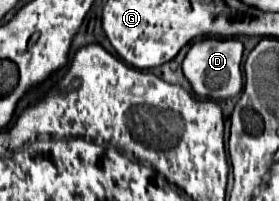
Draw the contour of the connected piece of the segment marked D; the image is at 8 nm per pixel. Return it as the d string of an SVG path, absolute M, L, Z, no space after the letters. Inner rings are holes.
M200 38L194 42L194 46L190 46L184 62L182 62L182 70L186 80L192 86L192 92L198 98L206 98L206 100L228 100L234 98L242 92L242 52L244 46L240 40L218 40L218 38Z

